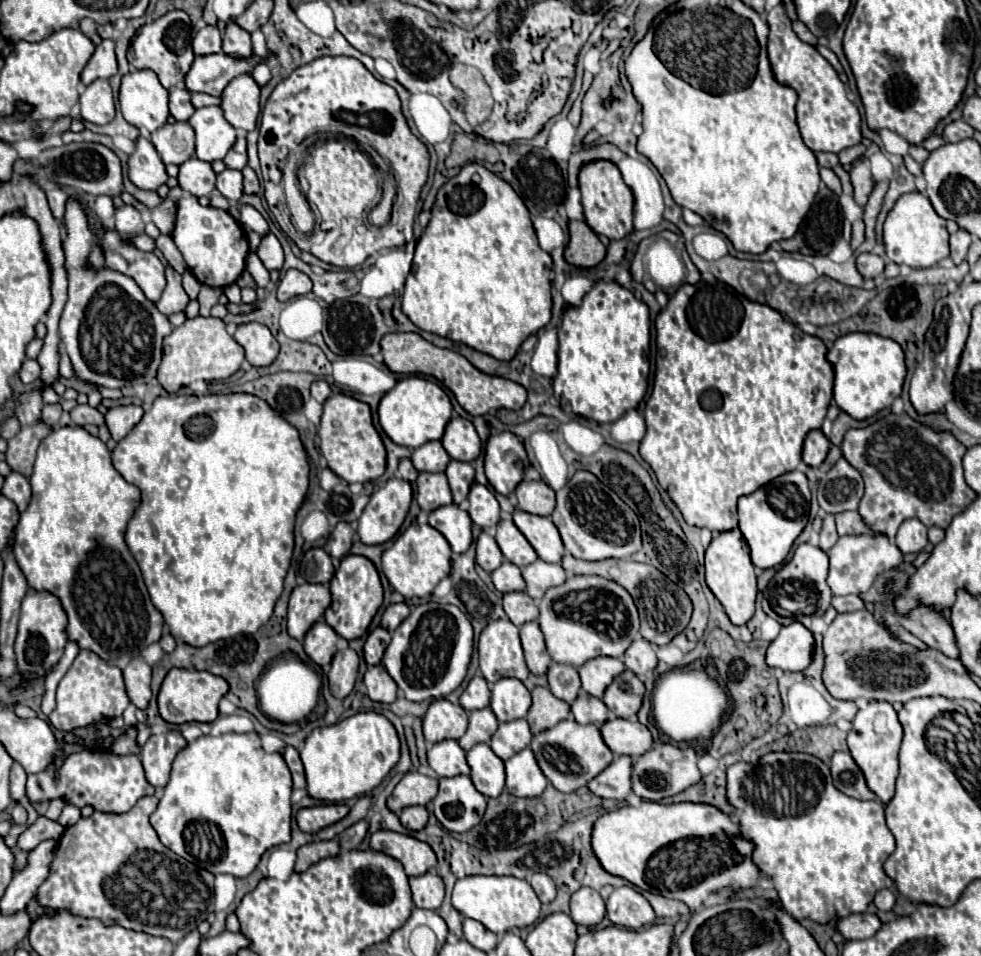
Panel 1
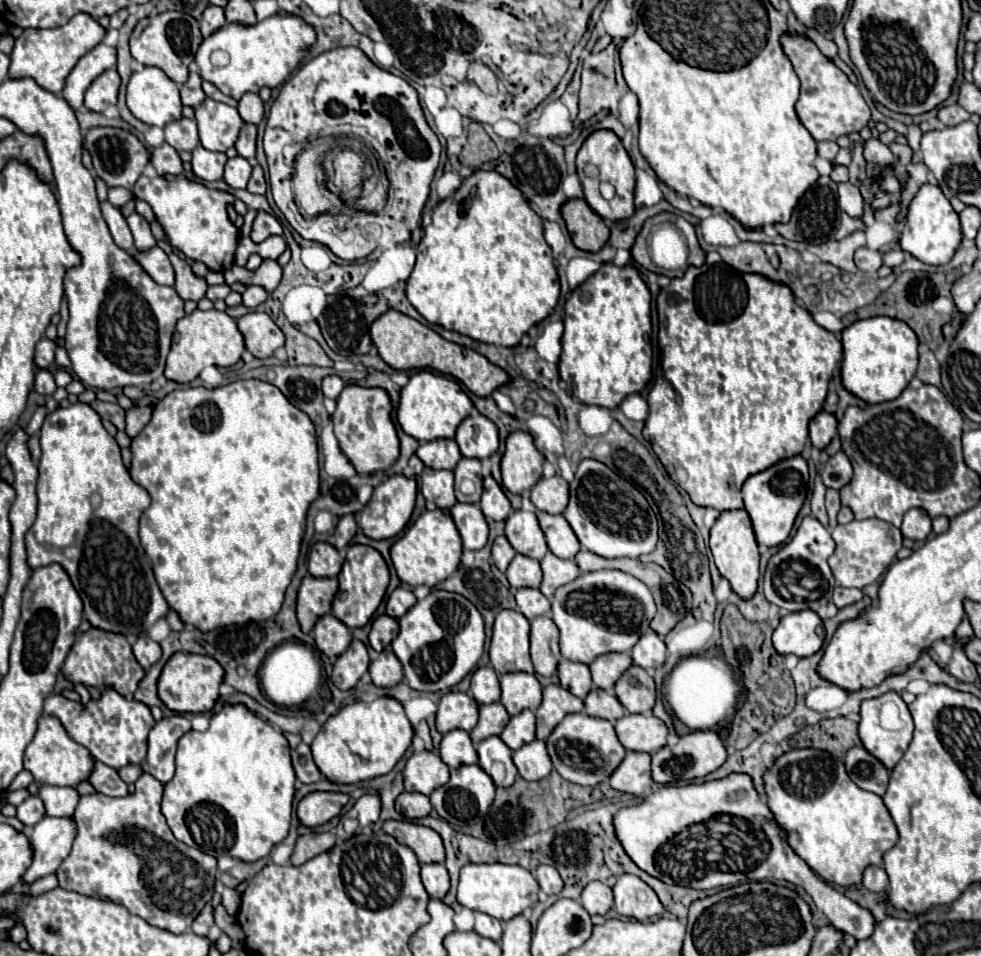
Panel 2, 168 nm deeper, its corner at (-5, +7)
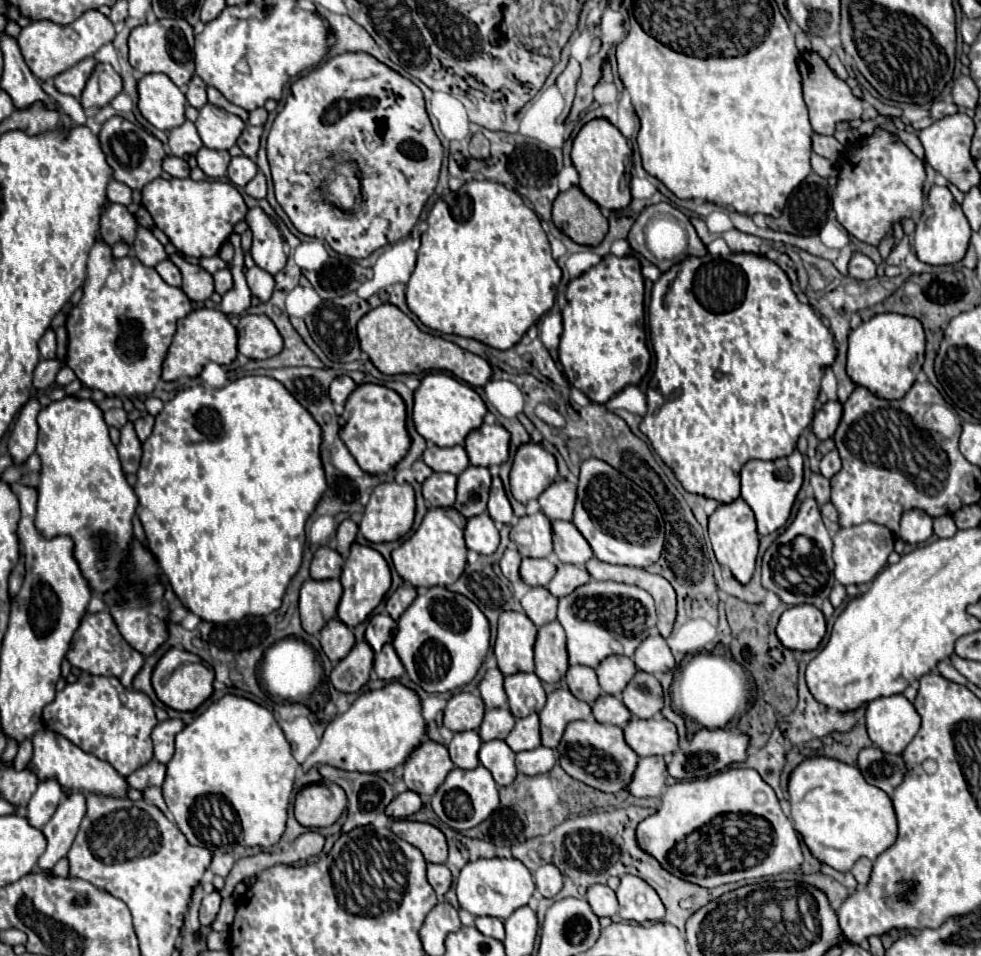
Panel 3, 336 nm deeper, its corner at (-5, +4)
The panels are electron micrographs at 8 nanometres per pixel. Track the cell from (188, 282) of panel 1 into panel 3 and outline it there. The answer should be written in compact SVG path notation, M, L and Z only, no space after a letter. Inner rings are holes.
M211 256L211 258L201 258L201 266L207 270L207 272L217 272L221 268L227 268L229 264L225 260L221 260L219 256Z

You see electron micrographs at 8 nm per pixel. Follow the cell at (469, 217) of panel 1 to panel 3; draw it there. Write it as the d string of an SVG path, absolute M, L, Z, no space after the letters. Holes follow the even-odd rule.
M471 180L465 182L457 194L455 192L447 192L443 194L435 206L429 210L427 216L427 230L421 234L421 248L417 254L417 268L411 274L411 280L407 284L407 304L409 310L431 330L437 330L441 334L457 334L457 336L465 336L465 338L473 338L479 340L491 348L499 348L499 350L507 350L511 346L515 346L521 336L527 332L529 326L533 326L547 310L551 310L553 302L555 302L555 290L561 282L561 268L557 266L557 262L551 256L551 246L547 240L545 230L541 228L541 220L535 216L535 212L531 208L525 206L523 198L517 192L511 192L509 188L505 188L499 182L491 182L491 180Z

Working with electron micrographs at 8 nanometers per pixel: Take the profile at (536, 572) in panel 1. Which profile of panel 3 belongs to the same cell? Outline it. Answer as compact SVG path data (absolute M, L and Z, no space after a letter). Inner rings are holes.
M559 562L557 564L557 574L555 578L549 582L549 592L557 598L563 598L567 594L571 594L575 588L587 584L591 580L589 572L581 566L575 566L575 564L563 564Z

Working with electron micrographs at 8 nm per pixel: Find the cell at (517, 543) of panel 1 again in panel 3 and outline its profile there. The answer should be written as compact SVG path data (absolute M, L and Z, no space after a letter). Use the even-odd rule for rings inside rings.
M543 512L519 518L517 526L513 526L511 540L517 542L521 556L547 558L553 552L549 518Z

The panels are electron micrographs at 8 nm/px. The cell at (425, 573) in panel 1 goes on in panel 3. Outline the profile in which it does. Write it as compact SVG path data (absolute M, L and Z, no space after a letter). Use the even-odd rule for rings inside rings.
M431 508L415 534L391 554L399 576L411 582L415 588L451 586L463 574L463 568L467 564L467 546L463 540L465 522L467 520L455 508Z

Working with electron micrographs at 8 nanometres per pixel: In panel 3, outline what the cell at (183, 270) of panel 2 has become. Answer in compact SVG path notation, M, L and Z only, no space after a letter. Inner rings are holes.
M173 254L169 256L173 264L177 264L177 268L183 274L183 292L191 298L191 300L207 300L215 290L213 290L213 276L199 268L199 264L191 264L187 262L183 256Z

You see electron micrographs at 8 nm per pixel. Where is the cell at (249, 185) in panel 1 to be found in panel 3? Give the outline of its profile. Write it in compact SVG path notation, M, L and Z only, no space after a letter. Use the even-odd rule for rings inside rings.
M257 172L257 176L245 186L245 192L253 198L265 198L267 194L267 182L265 182L265 176L263 172Z

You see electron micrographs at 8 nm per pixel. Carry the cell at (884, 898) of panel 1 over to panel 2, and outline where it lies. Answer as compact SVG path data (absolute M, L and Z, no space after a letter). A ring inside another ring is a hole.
M867 867L863 873L863 887L875 893L883 893L889 885L889 877L881 867Z

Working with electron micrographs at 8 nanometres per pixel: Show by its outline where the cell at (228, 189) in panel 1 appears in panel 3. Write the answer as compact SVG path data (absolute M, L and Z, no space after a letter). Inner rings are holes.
M237 156L237 158L231 158L231 162L229 162L229 178L231 178L231 182L235 184L235 186L239 186L239 188L243 188L255 174L257 174L257 164L251 160L251 158L247 158L247 156Z

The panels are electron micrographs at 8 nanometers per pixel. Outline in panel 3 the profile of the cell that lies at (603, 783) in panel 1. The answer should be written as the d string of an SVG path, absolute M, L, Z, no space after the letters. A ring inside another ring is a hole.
M647 756L639 760L635 776L627 790L641 798L659 798L665 790L667 762L663 756Z

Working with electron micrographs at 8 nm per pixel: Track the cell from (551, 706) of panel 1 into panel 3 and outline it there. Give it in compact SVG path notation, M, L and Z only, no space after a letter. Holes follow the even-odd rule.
M567 688L555 690L547 696L545 708L539 712L541 718L541 740L547 748L557 748L559 740L573 720L591 720L591 706L577 700Z

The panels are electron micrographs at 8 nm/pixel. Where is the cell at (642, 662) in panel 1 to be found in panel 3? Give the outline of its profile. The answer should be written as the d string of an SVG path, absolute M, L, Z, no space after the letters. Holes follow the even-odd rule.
M651 634L639 648L635 650L633 662L637 664L639 670L657 674L657 672L667 672L675 668L675 658L661 634Z

